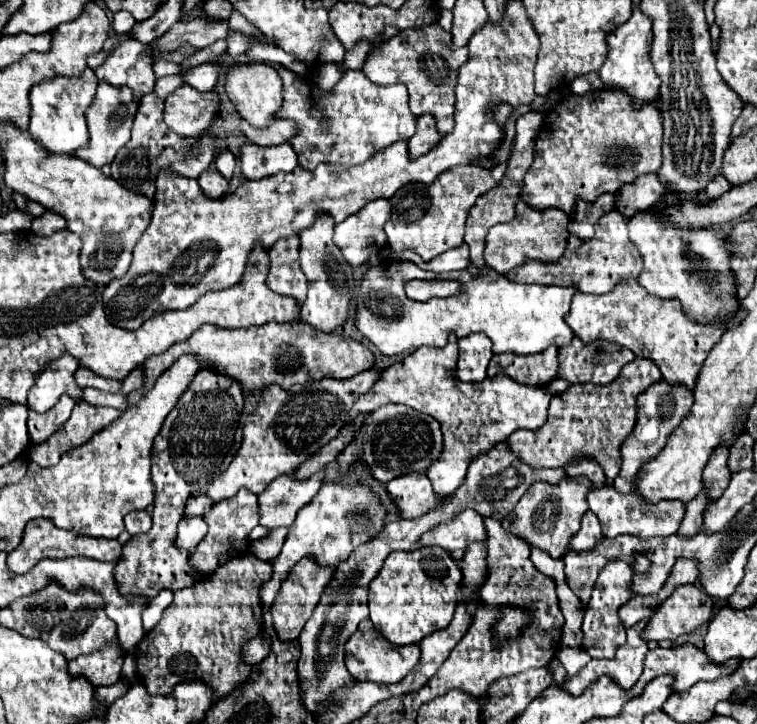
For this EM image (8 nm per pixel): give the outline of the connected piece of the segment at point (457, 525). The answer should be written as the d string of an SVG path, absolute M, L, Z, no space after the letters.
M459 511L451 523L441 523L423 533L419 545L439 545L447 551L463 551L471 541L485 541L483 517L477 511Z

